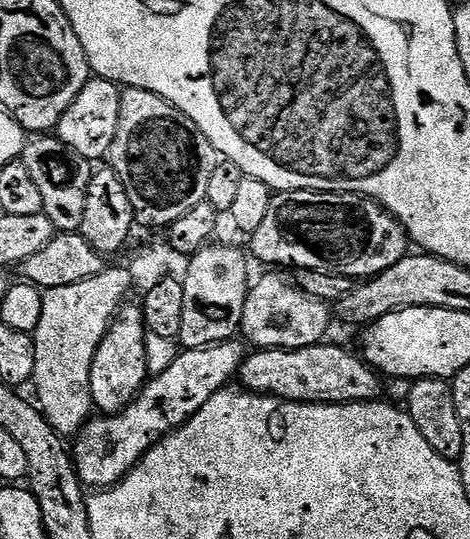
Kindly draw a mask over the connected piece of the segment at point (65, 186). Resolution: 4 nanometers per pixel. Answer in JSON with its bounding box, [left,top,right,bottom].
[22,133,94,232]

